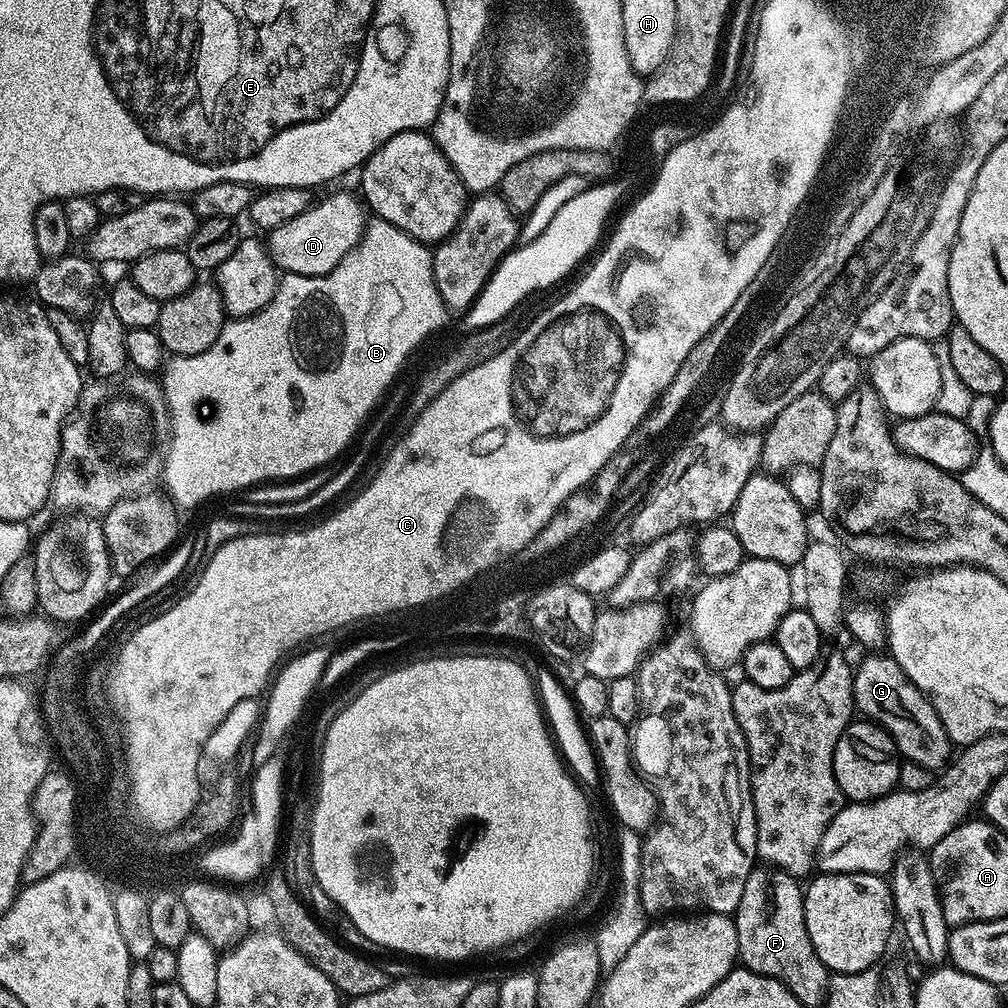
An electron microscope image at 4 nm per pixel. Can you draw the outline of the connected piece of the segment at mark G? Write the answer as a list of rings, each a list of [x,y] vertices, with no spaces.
[[[891,655],[865,656],[868,657],[860,665],[855,665],[852,674],[852,702],[855,711],[887,730],[904,760],[913,760],[933,770],[943,769],[953,755],[954,745],[932,703],[928,701],[923,690],[910,682],[902,666],[898,666]]]

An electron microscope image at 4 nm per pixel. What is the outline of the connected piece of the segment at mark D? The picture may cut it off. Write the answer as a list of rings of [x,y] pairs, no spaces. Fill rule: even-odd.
[[[332,192],[325,200],[320,200],[317,204],[316,201],[309,203],[307,210],[298,214],[298,218],[290,218],[290,222],[271,229],[269,236],[272,237],[267,237],[266,244],[277,269],[284,274],[293,272],[303,276],[330,274],[330,270],[334,270],[334,266],[338,266],[338,262],[342,262],[342,258],[346,258],[346,254],[350,254],[350,250],[357,248],[364,239],[366,229],[364,212],[366,213],[366,208],[361,197],[359,195],[351,196],[348,192]]]

